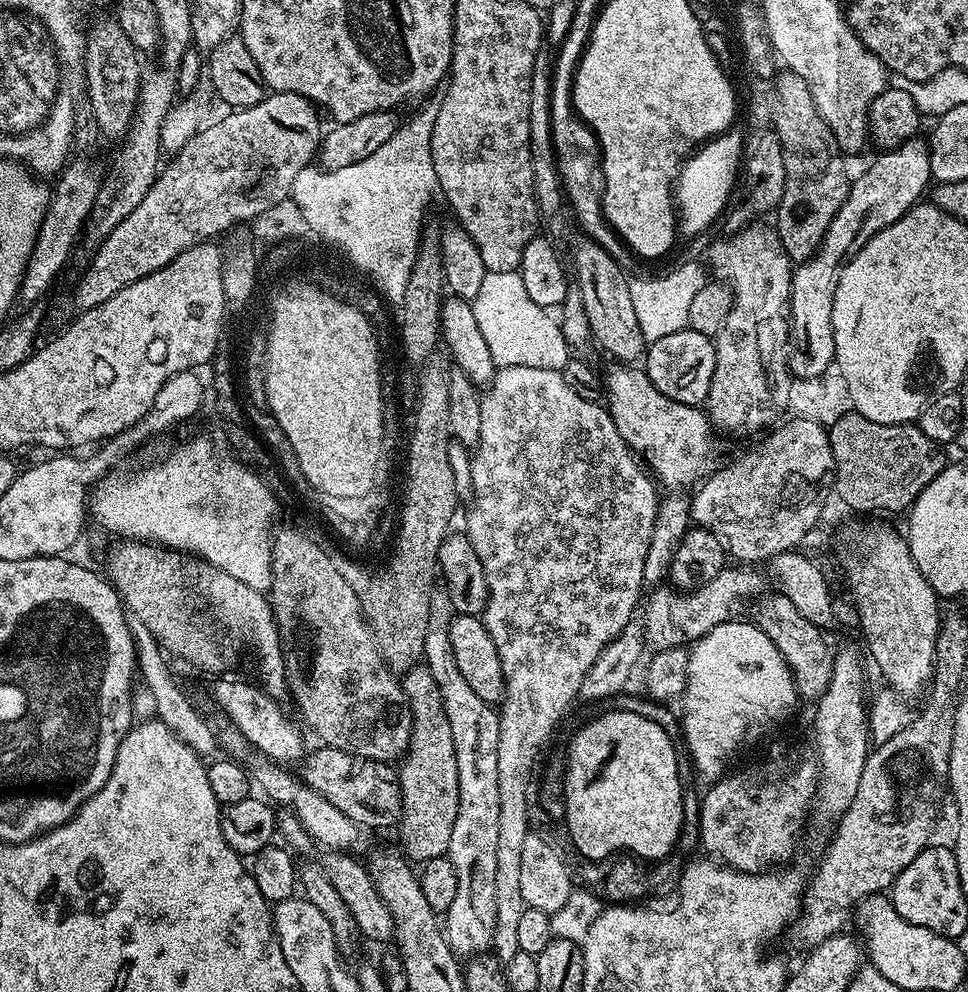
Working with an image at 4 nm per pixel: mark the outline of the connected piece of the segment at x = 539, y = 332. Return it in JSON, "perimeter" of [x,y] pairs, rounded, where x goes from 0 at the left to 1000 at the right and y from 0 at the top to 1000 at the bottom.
{"perimeter":[[[536,273],[502,274],[494,296],[486,305],[498,341],[513,370],[546,369],[582,374],[589,361],[584,339],[575,322],[565,311],[549,303]]]}

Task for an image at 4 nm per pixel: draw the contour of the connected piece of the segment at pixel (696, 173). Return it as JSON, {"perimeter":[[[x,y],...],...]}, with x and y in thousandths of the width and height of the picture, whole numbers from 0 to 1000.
{"perimeter":[[[762,129],[752,130],[725,145],[704,166],[702,177],[696,191],[696,202],[700,215],[699,229],[706,239],[721,237],[745,213],[745,216],[749,213],[748,208],[752,200],[755,201],[767,169],[769,138],[770,134],[762,132]]]}

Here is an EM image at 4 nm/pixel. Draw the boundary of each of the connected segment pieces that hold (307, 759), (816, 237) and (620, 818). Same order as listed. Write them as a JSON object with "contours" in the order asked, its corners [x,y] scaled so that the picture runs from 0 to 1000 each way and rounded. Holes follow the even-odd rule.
{"contours":[[[[326,752],[319,757],[309,771],[308,781],[320,796],[329,796],[337,808],[349,813],[367,831],[380,835],[408,836],[417,820],[415,796],[410,775],[395,766],[379,766],[364,758],[348,754]],[[310,774],[310,775],[309,775]],[[380,834],[380,835],[379,835]]],[[[811,72],[809,76],[802,89],[802,106],[795,109],[795,125],[804,135],[808,164],[812,166],[812,183],[800,215],[800,229],[815,260],[830,264],[847,251],[857,224],[862,224],[862,216],[874,204],[878,176],[872,170],[873,158],[857,127],[853,127],[849,115],[845,115],[845,107],[841,107],[837,87],[824,75]]],[[[622,717],[620,723],[617,726],[612,726],[608,730],[603,730],[599,735],[596,736],[595,739],[591,742],[591,747],[587,750],[587,758],[585,757],[585,765],[583,767],[584,770],[584,790],[583,790],[583,807],[587,810],[587,819],[588,823],[585,828],[581,831],[592,831],[593,839],[589,843],[589,849],[591,849],[592,853],[596,855],[597,859],[601,863],[625,863],[631,855],[644,855],[646,859],[650,859],[652,855],[657,855],[658,857],[663,857],[664,861],[668,863],[682,863],[686,861],[688,864],[693,864],[695,862],[694,854],[698,851],[698,846],[702,843],[702,834],[708,834],[709,831],[709,794],[706,794],[702,791],[702,770],[698,767],[698,754],[696,751],[695,743],[690,741],[690,737],[687,736],[684,731],[680,728],[671,728],[671,724],[663,724],[663,720],[655,720],[654,718],[638,718],[638,717]]]]}

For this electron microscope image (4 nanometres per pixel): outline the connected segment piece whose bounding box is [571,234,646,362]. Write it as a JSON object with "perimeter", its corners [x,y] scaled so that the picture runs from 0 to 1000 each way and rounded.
{"perimeter":[[[595,236],[591,242],[591,270],[605,321],[610,321],[613,344],[619,350],[621,347],[633,359],[633,364],[660,364],[667,354],[667,344],[663,329],[659,329],[659,317],[655,317],[655,303],[651,300],[649,287],[650,275],[640,271],[638,264],[618,244],[602,236]]]}

